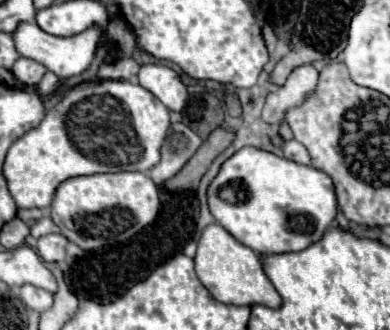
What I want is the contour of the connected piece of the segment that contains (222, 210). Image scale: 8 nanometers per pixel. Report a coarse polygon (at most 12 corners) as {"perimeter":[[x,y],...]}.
{"perimeter":[[254,146],[206,196],[258,254],[304,250],[338,206],[328,174]]}

